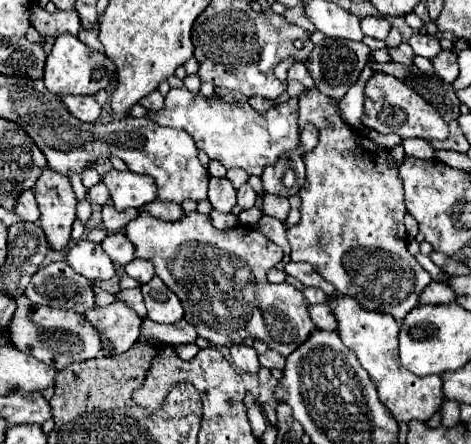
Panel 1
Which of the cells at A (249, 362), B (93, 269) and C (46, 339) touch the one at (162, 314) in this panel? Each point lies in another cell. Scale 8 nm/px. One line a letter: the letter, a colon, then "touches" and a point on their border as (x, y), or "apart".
A: apart
B: apart
C: apart

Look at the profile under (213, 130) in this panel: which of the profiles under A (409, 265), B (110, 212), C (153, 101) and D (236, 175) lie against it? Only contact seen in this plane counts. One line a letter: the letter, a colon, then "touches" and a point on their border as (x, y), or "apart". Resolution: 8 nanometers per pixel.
A: touches (297, 115)
B: apart
C: touches (162, 109)
D: touches (240, 168)

